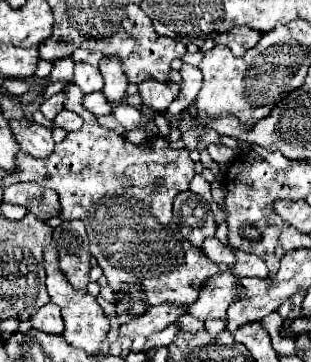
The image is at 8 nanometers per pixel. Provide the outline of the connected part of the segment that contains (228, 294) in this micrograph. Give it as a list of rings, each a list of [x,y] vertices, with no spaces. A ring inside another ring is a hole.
[[[223,272],[213,276],[205,288],[201,288],[201,296],[197,302],[189,306],[189,314],[205,320],[205,318],[225,318],[227,308],[239,298],[239,278],[233,272]]]

